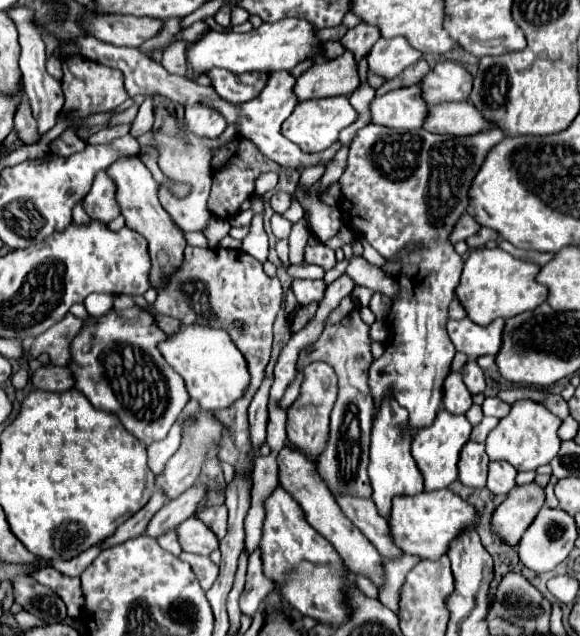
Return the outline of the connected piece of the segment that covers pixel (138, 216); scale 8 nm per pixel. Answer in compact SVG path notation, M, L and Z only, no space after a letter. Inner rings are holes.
M123 157L119 161L115 161L109 171L111 179L117 185L117 201L121 205L121 213L127 221L127 225L141 233L147 243L149 243L149 255L151 255L151 271L149 271L149 285L153 289L161 289L163 283L167 283L165 279L175 275L175 271L179 271L179 267L183 265L183 251L187 247L185 239L183 239L183 231L179 227L175 227L175 223L171 221L171 217L167 215L167 211L161 207L159 199L157 199L157 181L151 177L151 171L143 165L143 161L139 157Z

